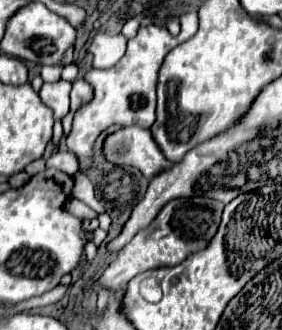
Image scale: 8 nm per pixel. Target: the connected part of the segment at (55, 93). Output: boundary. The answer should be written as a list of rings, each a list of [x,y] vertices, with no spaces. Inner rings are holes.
[[[56,81],[52,85],[42,85],[38,95],[42,103],[54,111],[54,119],[64,119],[66,113],[70,111],[70,99],[68,99],[70,87],[72,83],[68,81]]]

